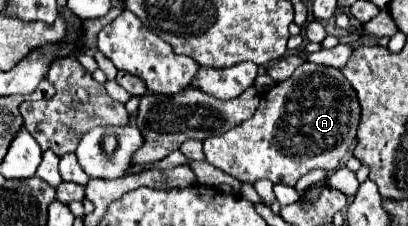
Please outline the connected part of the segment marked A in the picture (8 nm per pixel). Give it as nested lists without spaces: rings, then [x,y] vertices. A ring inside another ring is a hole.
[[[306,62],[290,80],[278,82],[262,94],[254,116],[222,136],[204,142],[206,162],[238,178],[254,182],[268,178],[274,184],[294,186],[300,176],[314,168],[336,170],[356,140],[360,104],[354,88],[338,68]]]

